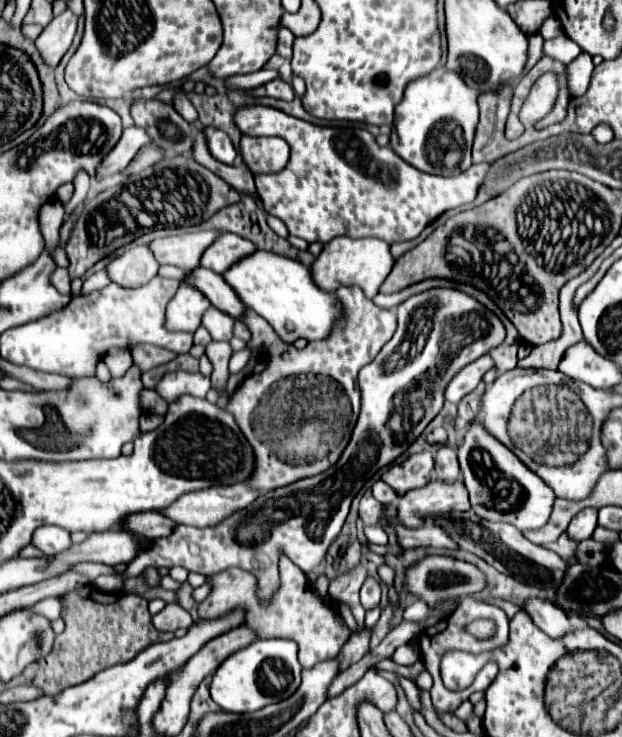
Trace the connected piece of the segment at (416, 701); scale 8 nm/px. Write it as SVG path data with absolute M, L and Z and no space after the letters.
M398 676L398 682L400 682L400 686L402 686L402 690L404 690L410 706L420 712L422 710L422 704L420 704L420 690L418 690L418 686L412 680L404 678L404 676Z

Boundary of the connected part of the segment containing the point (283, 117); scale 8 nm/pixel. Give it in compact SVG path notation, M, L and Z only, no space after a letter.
M250 106L236 112L236 124L242 134L254 136L280 136L290 146L290 160L282 172L274 174L256 174L256 190L258 196L270 216L280 218L292 236L304 238L306 242L330 242L336 236L364 238L364 236L380 236L382 240L400 242L416 238L430 222L440 218L446 210L470 204L476 200L478 188L484 182L490 166L472 164L466 172L458 176L432 176L416 170L406 164L390 146L380 148L376 138L364 128L328 128L304 122L300 118L288 116L282 110L268 106Z

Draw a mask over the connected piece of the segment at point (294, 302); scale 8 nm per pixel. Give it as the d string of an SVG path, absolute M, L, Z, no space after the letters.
M258 250L224 272L224 280L250 310L260 314L274 328L280 340L286 340L286 344L292 344L298 338L326 340L332 334L334 324L344 318L340 298L316 286L310 268L280 254Z

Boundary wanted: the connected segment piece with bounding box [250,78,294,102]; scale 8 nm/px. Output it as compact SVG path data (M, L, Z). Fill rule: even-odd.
M276 78L268 84L262 84L260 88L252 90L250 96L254 98L260 98L260 96L270 96L270 98L282 98L282 100L294 100L294 90L290 84L286 84L282 78Z

